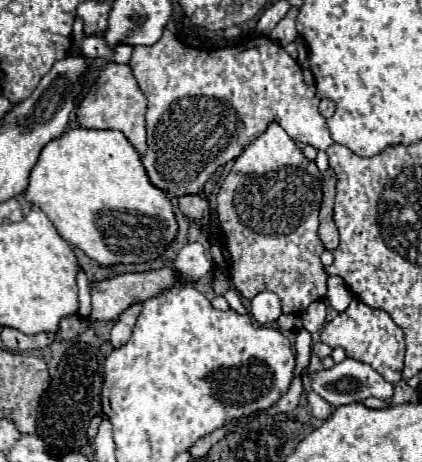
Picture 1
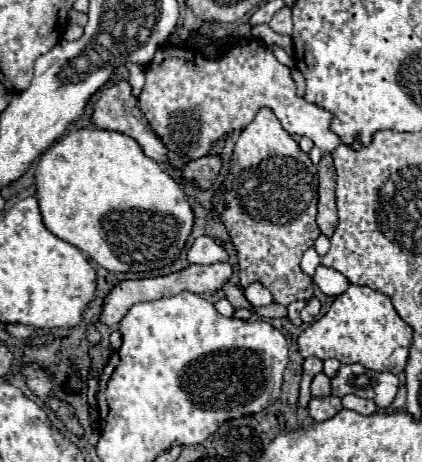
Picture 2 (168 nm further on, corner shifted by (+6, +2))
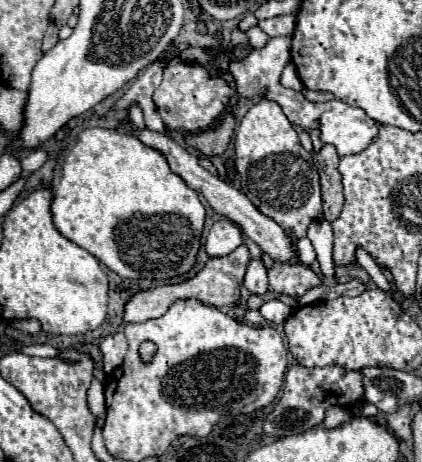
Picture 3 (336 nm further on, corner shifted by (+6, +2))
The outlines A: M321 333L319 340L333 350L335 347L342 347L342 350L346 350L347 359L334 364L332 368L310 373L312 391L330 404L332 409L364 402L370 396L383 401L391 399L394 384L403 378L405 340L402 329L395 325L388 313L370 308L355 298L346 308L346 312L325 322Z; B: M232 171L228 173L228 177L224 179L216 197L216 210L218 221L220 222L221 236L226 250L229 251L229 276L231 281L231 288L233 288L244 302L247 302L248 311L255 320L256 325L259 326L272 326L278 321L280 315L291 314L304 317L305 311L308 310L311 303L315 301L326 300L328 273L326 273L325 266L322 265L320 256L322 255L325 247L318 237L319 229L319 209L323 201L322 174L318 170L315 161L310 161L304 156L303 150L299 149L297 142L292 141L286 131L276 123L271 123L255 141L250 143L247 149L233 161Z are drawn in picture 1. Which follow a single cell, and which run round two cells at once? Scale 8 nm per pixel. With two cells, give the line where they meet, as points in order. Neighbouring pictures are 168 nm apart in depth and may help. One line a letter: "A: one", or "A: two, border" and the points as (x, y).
A: two, border (347, 357), (350, 356), (366, 362), (393, 384)
B: two, border (246, 301), (258, 292), (270, 290), (278, 297), (280, 310), (283, 313)

